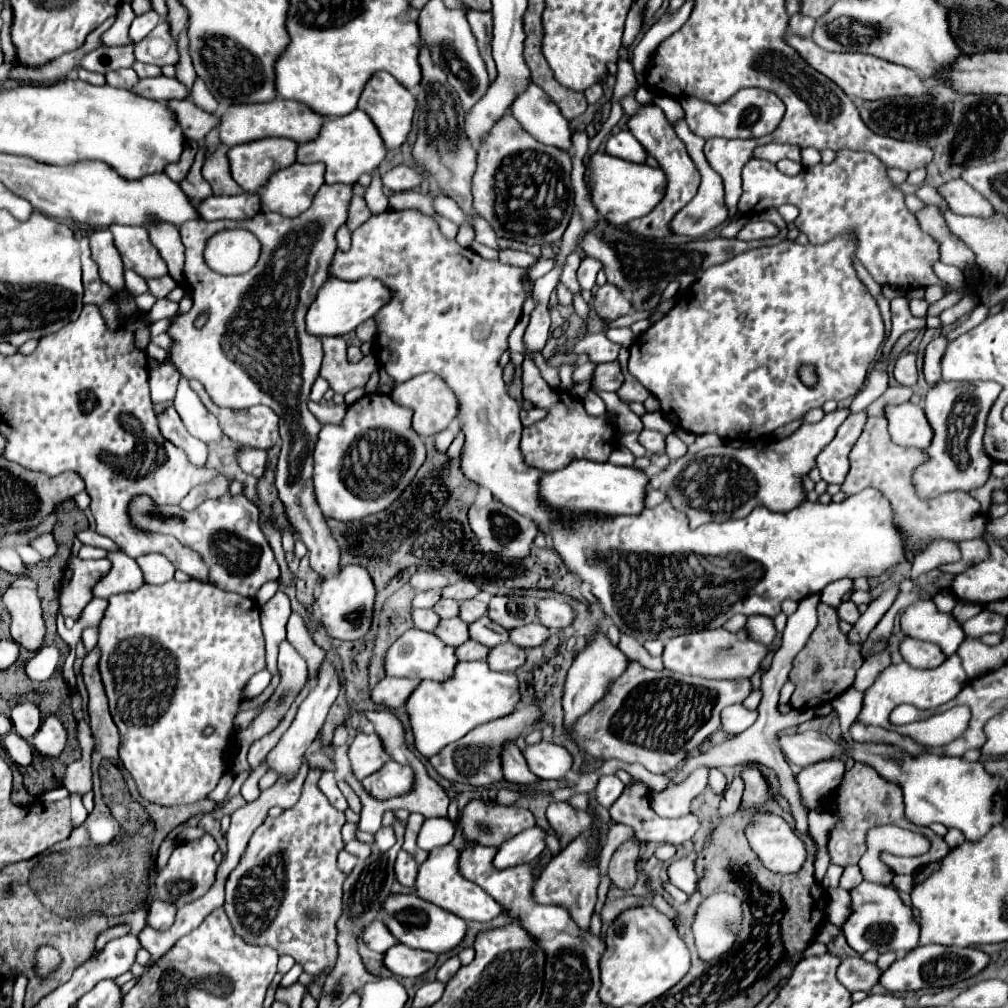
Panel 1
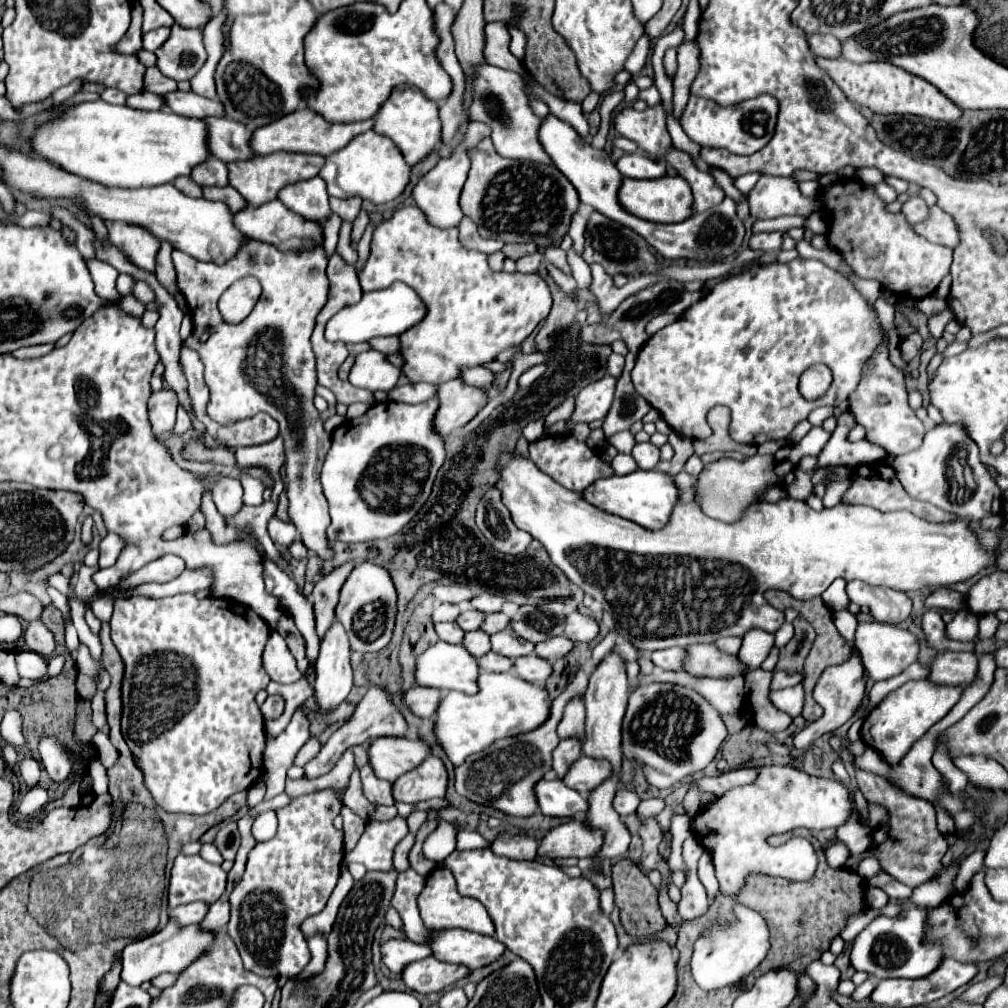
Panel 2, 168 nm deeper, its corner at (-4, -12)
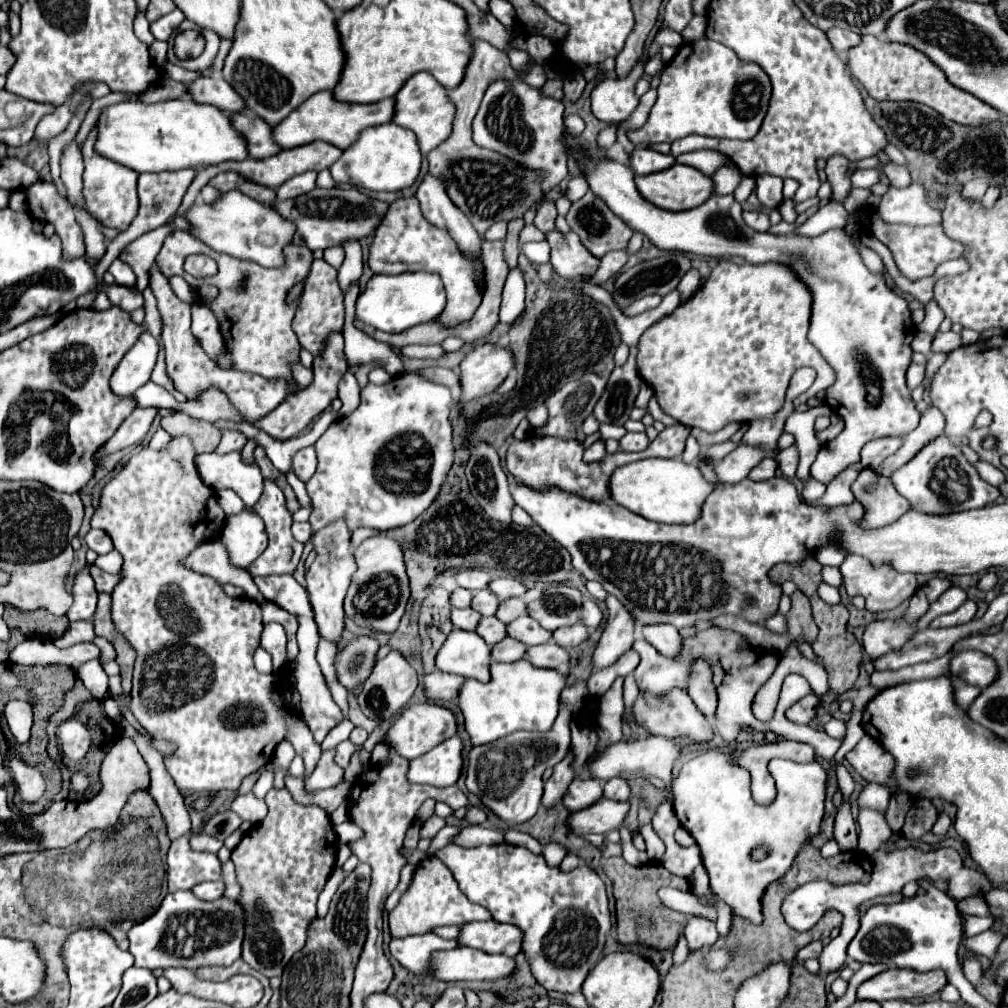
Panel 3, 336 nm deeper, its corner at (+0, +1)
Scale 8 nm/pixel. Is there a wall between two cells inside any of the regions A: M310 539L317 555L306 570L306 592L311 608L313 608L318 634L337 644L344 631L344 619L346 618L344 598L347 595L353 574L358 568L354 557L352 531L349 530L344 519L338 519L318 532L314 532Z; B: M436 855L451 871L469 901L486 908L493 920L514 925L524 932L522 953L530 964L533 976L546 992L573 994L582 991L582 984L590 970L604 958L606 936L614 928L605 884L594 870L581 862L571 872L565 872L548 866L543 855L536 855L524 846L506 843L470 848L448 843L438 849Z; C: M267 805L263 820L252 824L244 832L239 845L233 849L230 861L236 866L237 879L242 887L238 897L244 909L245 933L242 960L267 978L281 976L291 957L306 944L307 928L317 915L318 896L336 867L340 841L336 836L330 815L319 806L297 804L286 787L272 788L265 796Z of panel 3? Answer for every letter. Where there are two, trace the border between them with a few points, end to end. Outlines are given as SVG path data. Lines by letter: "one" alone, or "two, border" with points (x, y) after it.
A: one
B: one
C: one

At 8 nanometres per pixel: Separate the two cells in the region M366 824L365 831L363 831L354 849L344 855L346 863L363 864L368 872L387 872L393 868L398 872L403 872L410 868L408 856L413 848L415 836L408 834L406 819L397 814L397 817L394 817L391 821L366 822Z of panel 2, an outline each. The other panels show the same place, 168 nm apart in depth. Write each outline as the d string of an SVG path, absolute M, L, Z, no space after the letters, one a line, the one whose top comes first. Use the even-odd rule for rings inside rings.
M397 814L391 821L366 824L358 843L344 855L344 860L347 864L363 864L368 872L393 869L394 847L408 835L406 819Z
M408 834L406 837L403 837L399 843L397 843L396 847L394 847L392 863L396 871L403 872L410 868L408 856L410 850L413 848L414 842L415 836Z

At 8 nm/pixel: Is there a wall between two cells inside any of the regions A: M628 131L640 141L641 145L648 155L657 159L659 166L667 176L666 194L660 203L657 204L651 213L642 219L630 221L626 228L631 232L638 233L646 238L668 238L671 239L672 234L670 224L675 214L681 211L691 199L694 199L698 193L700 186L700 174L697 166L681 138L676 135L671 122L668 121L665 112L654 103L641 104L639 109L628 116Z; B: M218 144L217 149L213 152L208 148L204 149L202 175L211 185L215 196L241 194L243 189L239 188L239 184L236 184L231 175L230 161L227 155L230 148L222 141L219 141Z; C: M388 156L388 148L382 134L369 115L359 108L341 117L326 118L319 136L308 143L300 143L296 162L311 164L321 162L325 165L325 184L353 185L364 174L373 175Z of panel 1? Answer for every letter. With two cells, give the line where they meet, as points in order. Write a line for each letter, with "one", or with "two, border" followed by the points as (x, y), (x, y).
A: one
B: one
C: one

